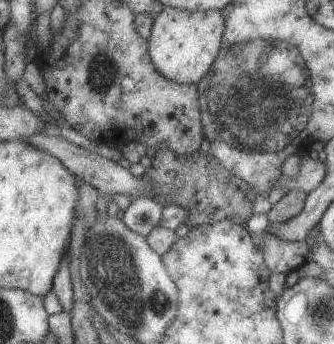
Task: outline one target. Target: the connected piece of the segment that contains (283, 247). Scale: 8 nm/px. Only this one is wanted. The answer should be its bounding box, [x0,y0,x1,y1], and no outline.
[246,214,310,274]

